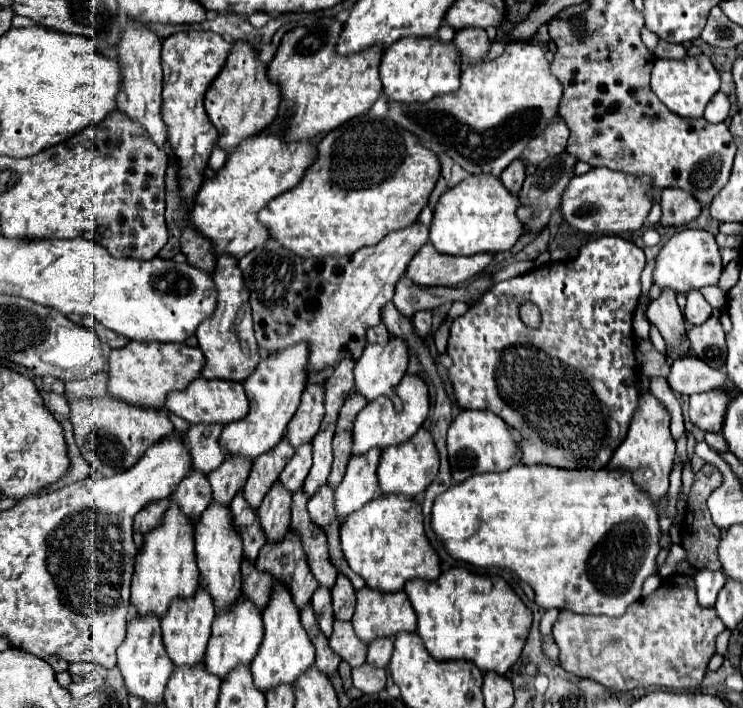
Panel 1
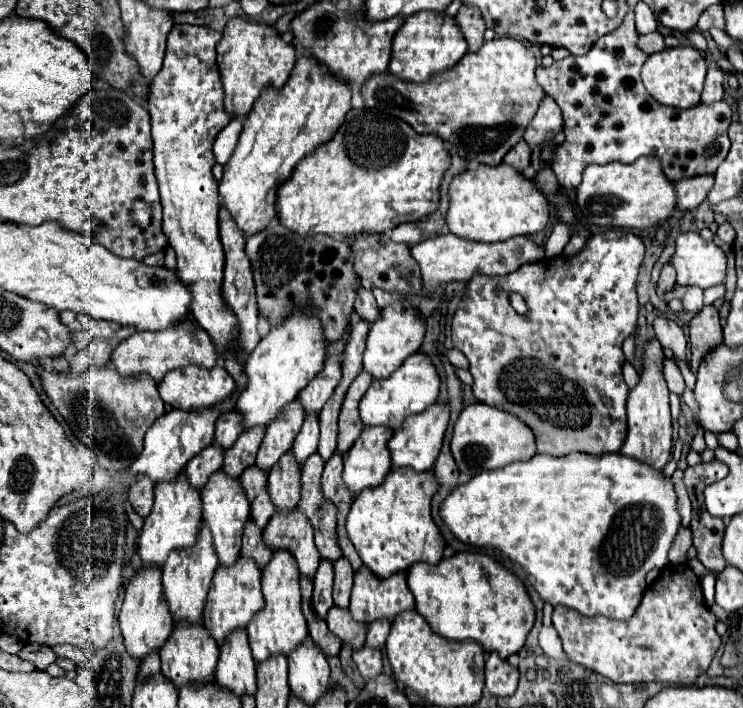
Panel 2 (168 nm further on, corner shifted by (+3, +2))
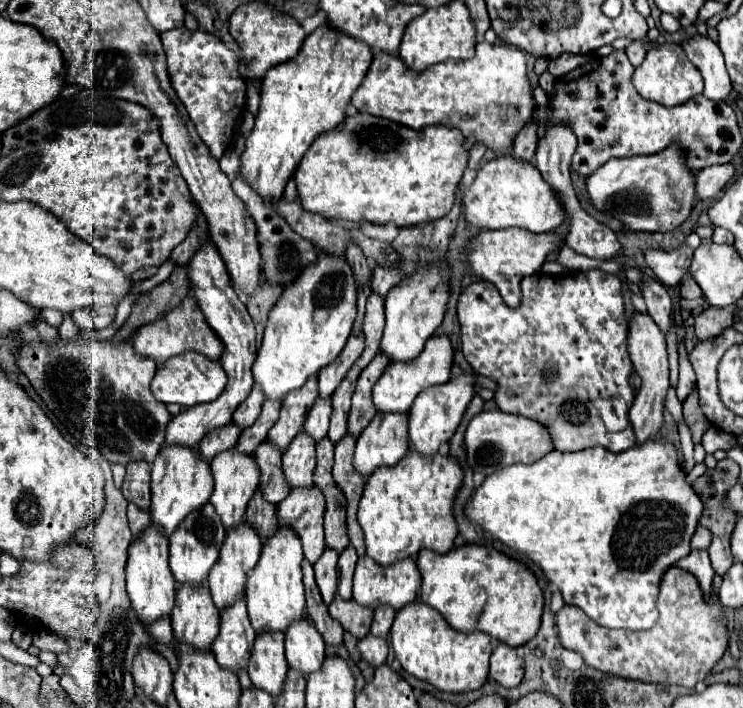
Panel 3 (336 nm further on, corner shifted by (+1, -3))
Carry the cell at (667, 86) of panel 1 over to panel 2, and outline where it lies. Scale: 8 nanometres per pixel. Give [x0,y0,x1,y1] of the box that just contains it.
[642,46,708,108]

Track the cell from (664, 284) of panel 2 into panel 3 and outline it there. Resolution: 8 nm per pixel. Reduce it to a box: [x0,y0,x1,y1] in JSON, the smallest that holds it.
[646,243,694,287]

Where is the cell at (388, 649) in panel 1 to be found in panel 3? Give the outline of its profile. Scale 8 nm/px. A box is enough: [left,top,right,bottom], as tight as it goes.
[370,605,396,637]

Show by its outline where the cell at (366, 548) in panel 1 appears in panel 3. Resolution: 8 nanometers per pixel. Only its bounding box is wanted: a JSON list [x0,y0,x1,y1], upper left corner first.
[358,453,464,565]

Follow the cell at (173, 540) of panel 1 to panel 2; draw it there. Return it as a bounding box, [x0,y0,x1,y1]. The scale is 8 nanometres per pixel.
[138,476,202,568]

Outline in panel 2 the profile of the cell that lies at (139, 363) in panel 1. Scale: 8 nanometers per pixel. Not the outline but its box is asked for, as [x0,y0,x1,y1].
[110,320,218,382]

